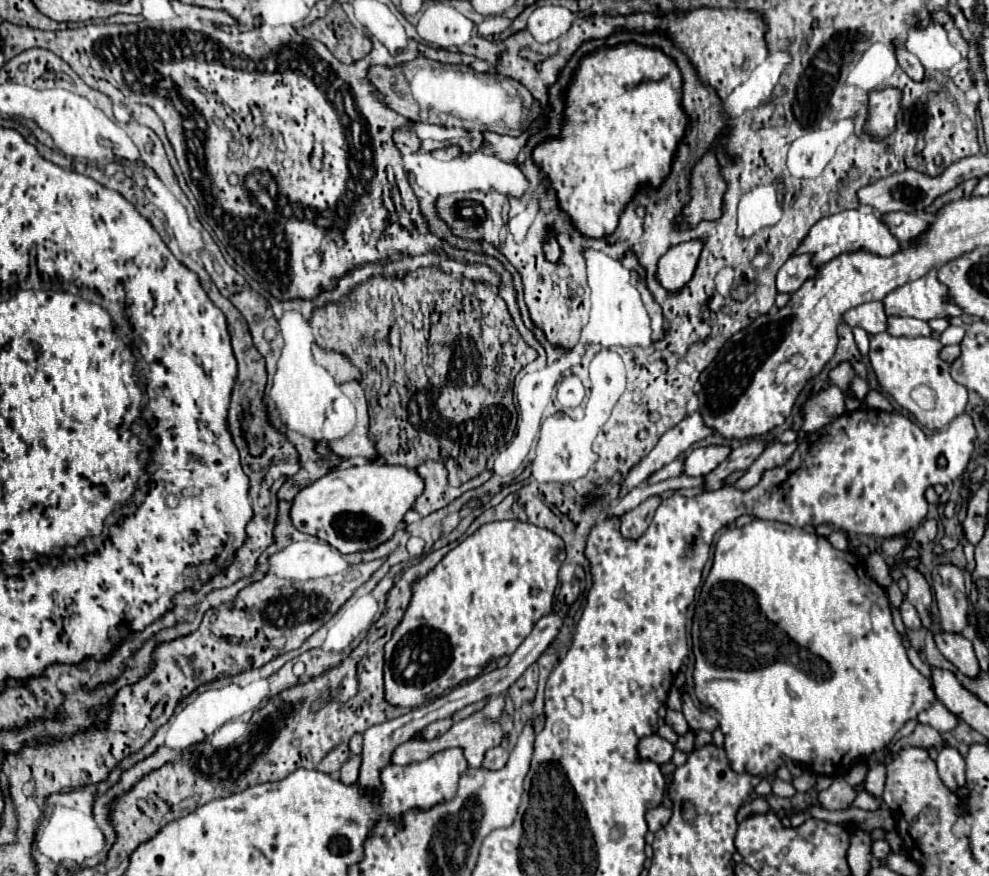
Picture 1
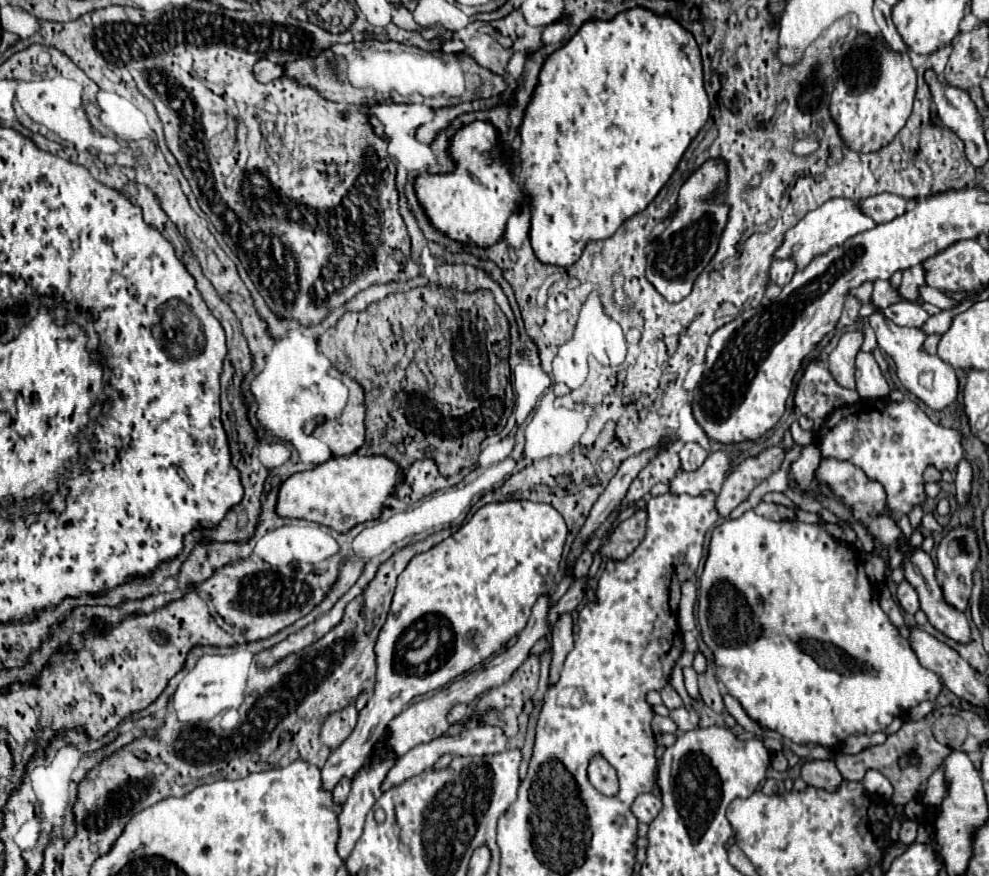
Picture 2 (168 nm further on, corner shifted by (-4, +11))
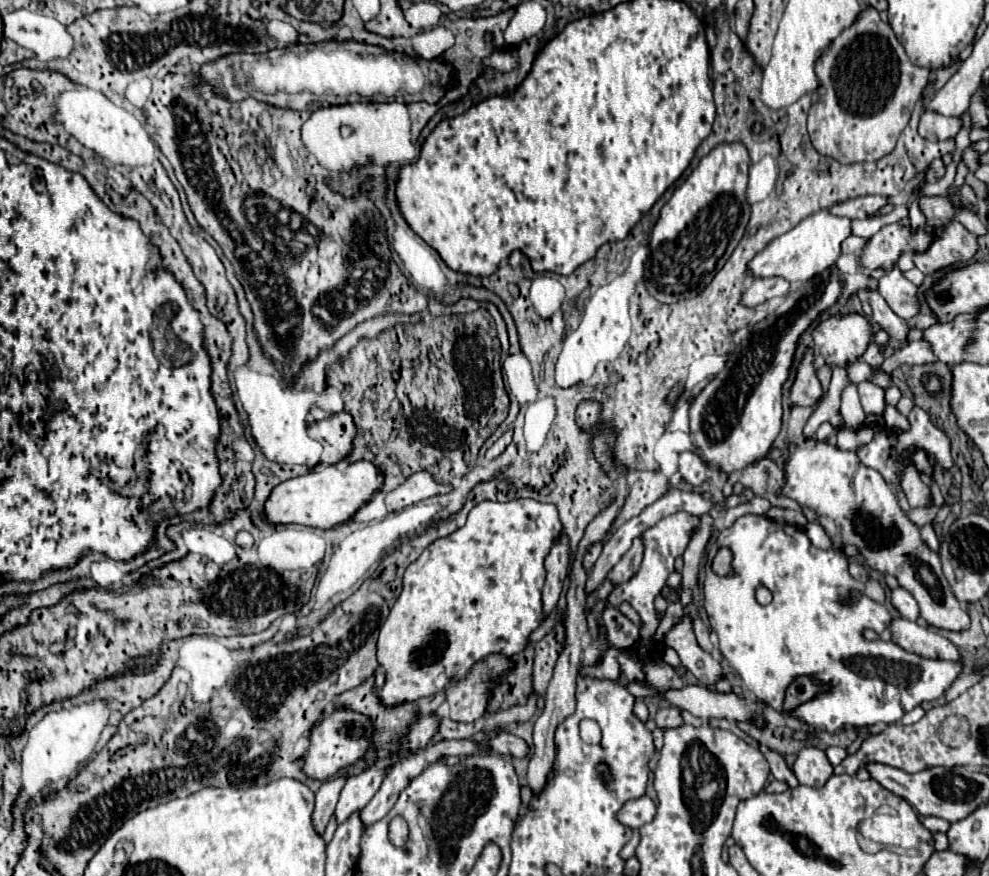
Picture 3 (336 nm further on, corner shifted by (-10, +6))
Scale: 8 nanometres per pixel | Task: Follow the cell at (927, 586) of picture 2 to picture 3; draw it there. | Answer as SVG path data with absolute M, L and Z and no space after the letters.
M803 438L787 456L783 472L785 484L781 486L781 496L811 508L835 550L841 550L841 544L855 546L871 570L895 576L899 586L915 596L927 624L955 632L969 626L967 612L955 600L941 572L939 556L921 540L919 528L901 510L891 484L877 470L863 466L851 450L841 450L825 440Z

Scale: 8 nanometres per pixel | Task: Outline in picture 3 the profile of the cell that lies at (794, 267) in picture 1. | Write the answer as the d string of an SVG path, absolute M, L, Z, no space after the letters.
M755 278L741 296L741 304L755 308L775 296L783 296L789 290L789 282L783 278Z

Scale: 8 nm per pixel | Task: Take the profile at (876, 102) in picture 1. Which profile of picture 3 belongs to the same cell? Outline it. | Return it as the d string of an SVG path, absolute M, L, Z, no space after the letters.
M871 6L819 56L815 74L825 92L809 108L807 130L815 150L841 164L873 162L889 154L929 80L929 70L909 62L891 26Z

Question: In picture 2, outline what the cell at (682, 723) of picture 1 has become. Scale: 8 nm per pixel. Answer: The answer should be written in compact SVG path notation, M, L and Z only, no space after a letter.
M667 685L667 687L661 689L661 697L663 697L663 703L665 703L667 709L679 709L683 705L681 697L677 695L677 691L671 685Z

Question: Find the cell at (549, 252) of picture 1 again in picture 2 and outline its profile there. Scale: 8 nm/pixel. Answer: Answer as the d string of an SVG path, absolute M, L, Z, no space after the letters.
M641 7L629 9L611 21L587 21L571 41L545 61L539 87L519 129L519 183L513 181L513 173L499 153L493 125L475 121L463 127L451 141L449 151L457 161L457 169L449 175L419 175L415 191L439 231L455 241L475 243L479 247L489 247L503 237L515 201L529 201L531 245L537 259L541 263L569 267L581 257L589 241L611 237L625 219L643 211L657 197L707 117L709 99L704 88L701 55L693 35L671 17L659 17Z

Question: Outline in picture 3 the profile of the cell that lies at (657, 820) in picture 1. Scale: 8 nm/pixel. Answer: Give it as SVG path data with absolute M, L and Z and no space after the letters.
M641 796L637 800L629 800L623 804L623 808L617 812L617 820L629 828L641 828L643 824L651 822L657 808L649 796Z

